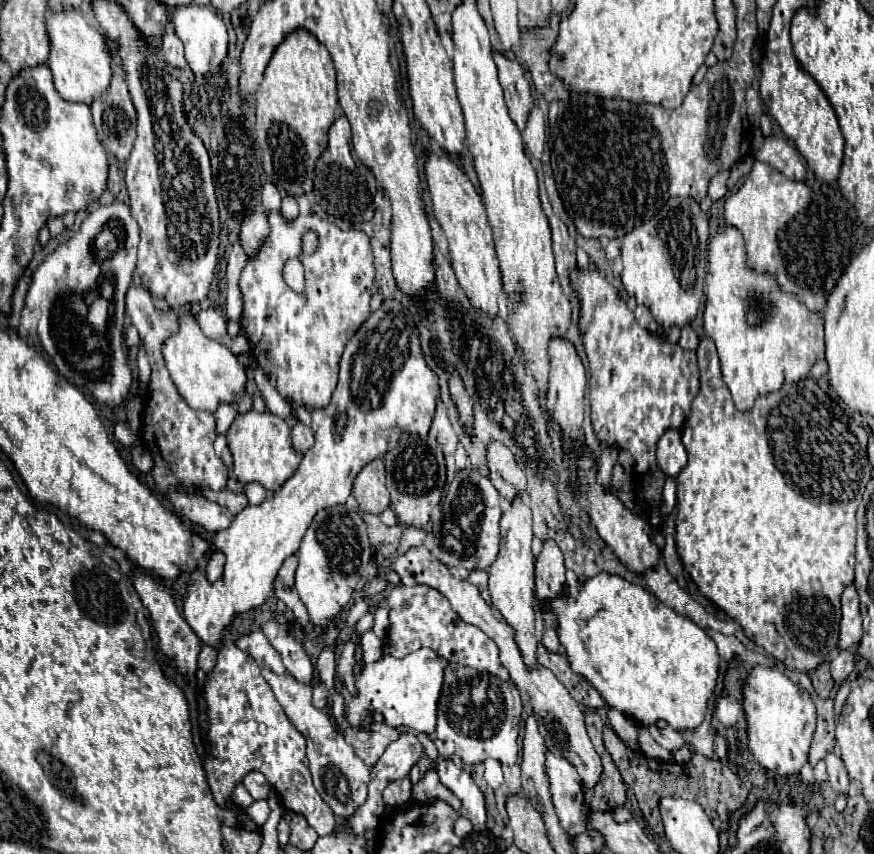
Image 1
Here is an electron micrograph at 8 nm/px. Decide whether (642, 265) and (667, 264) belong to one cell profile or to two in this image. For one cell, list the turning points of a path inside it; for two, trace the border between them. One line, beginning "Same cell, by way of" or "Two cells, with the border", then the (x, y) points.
Same cell, by way of (654, 264)

